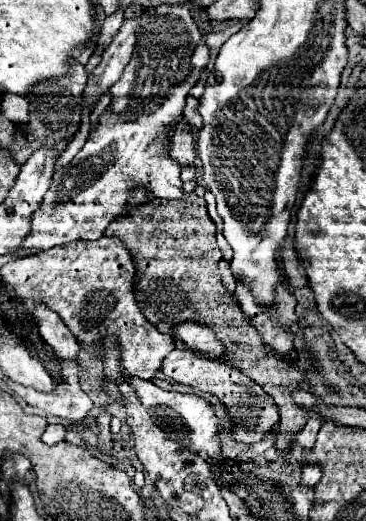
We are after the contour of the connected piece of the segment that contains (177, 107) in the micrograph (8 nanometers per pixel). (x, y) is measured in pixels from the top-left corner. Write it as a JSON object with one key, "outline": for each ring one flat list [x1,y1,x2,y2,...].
{"outline":[[201,41,191,57,193,75,175,87,165,103,147,117,139,117,137,121,123,121,115,117,111,111,105,111,99,119,99,127,89,135,83,149,73,157,73,161,61,167,53,175,53,185,49,193,43,197,43,207,33,215,33,227,29,237,23,241,17,253,33,255,55,245,67,245,79,239,99,239,105,227,121,213,121,207,127,203,125,191,135,185,145,185,153,195,161,199,183,199,183,181,179,179,181,167,167,155,165,149,165,133,167,127,173,125,179,115,183,115,185,97,189,89,199,79,199,71,205,69,209,61,209,49]]}

